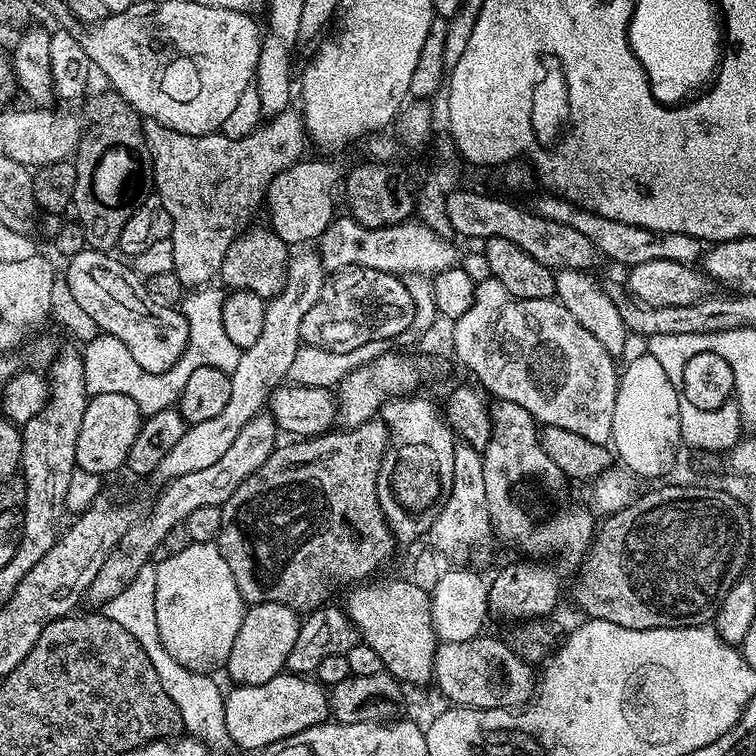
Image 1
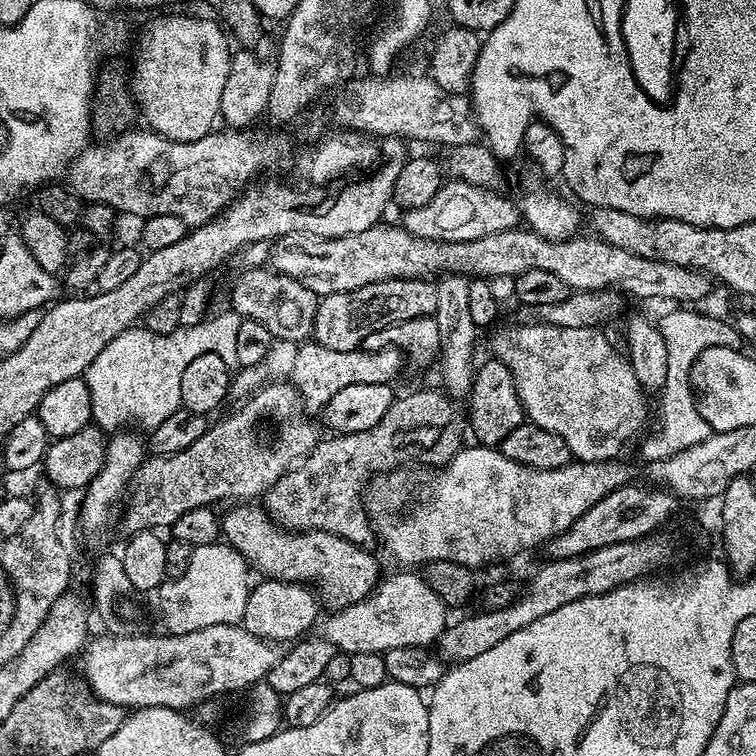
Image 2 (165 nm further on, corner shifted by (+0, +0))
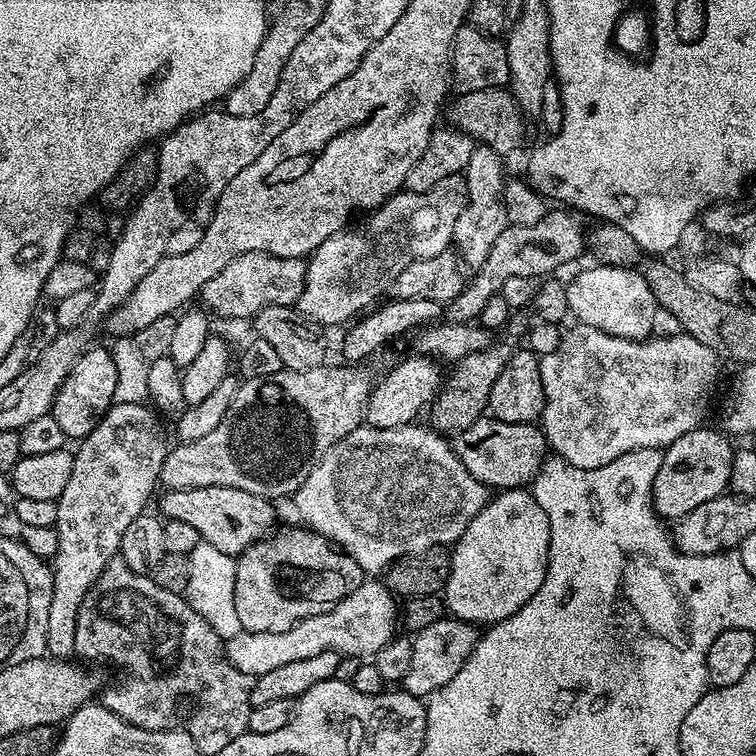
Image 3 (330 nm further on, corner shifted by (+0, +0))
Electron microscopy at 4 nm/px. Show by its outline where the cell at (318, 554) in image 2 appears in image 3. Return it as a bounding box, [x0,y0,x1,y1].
[159,486,277,557]

